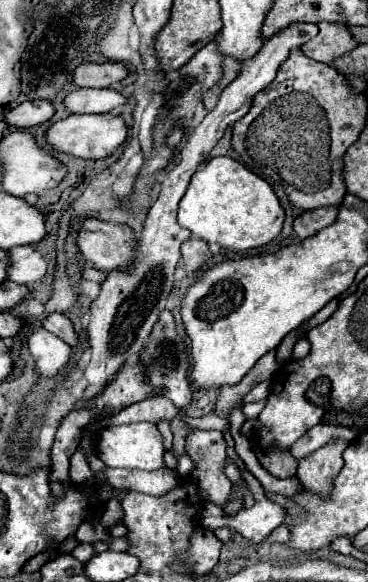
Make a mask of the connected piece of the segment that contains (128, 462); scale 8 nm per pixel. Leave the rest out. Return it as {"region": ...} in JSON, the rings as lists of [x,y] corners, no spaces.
{"region":[[[150,421],[142,423],[130,423],[130,425],[116,425],[116,427],[106,427],[98,433],[98,443],[96,443],[96,453],[98,457],[108,465],[116,469],[134,469],[134,471],[156,471],[164,467],[164,439],[158,431],[158,427]]]}

